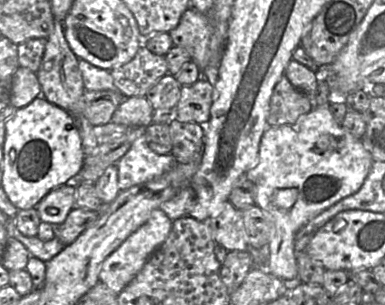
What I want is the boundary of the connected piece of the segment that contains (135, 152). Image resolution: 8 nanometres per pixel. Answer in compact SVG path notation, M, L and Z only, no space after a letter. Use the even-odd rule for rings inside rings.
M143 129L143 134L135 139L117 163L119 189L124 191L159 178L176 163L171 153L160 155L148 146Z

